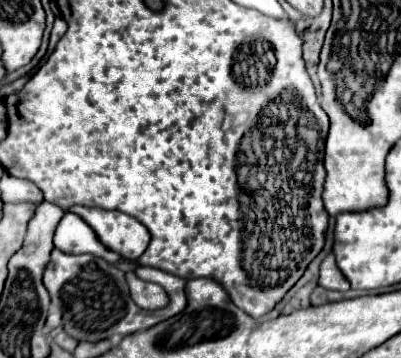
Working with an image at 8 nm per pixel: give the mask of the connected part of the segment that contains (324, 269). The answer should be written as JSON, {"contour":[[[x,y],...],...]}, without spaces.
{"contour":[[[329,253],[323,263],[321,263],[321,277],[319,277],[319,285],[321,287],[327,287],[327,289],[339,289],[339,291],[345,291],[349,289],[349,283],[347,279],[343,277],[343,273],[339,271],[339,267],[335,265],[335,257]]]}

